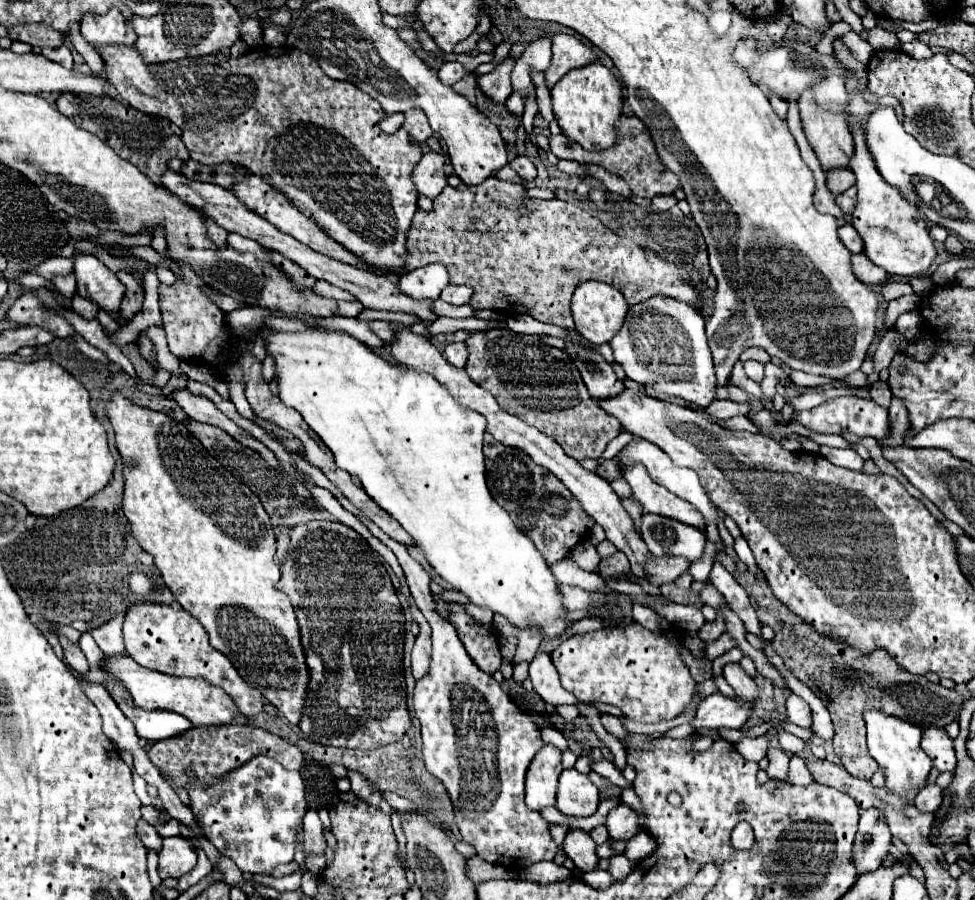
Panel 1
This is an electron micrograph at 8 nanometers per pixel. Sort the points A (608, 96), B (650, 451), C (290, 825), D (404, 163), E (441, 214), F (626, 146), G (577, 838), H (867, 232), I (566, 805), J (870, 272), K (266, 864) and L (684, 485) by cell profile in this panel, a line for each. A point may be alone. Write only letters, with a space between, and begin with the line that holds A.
A
B L
C K
D
E
F
G
H
I
J

